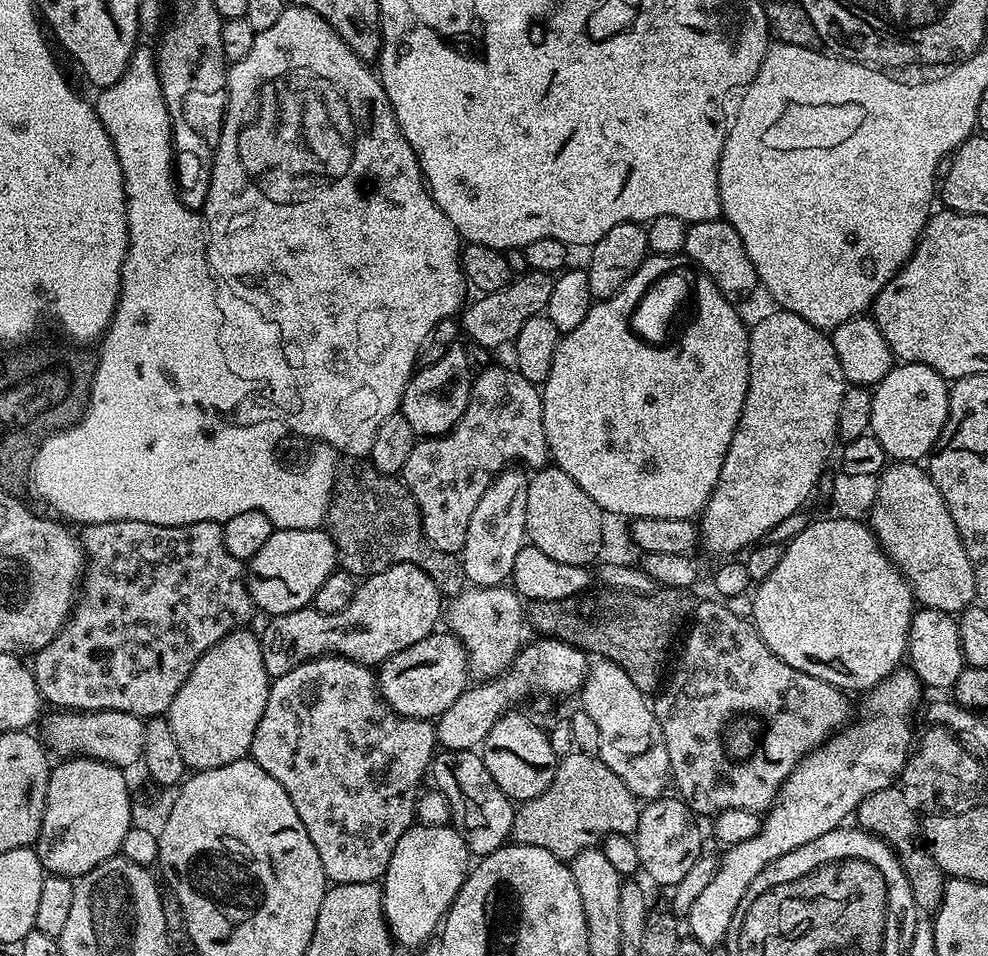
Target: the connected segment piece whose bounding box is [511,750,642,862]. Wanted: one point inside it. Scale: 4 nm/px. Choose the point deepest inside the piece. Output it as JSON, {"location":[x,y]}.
{"location":[585,802]}

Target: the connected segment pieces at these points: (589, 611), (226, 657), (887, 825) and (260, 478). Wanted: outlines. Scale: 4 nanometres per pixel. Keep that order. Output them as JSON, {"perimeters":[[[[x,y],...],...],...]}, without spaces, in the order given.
{"perimeters":[[[[662,587],[650,594],[604,590],[601,596],[592,595],[581,594],[554,602],[531,601],[526,608],[527,623],[531,627],[533,624],[541,637],[561,640],[585,654],[609,660],[630,674],[630,682],[638,690],[655,693],[666,676],[664,663],[668,660],[668,651],[672,643],[674,648],[693,611],[694,600],[688,597],[691,595],[683,588]]],[[[247,627],[238,628],[226,634],[190,670],[186,682],[178,694],[174,694],[174,702],[170,702],[166,719],[170,722],[170,730],[174,730],[174,739],[178,741],[178,751],[182,754],[185,769],[201,772],[218,766],[226,766],[230,762],[245,759],[252,751],[254,730],[258,730],[258,722],[262,722],[262,710],[266,710],[266,698],[270,678],[266,674],[266,666],[262,666],[262,650],[260,637]]],[[[893,786],[874,790],[870,798],[866,798],[858,805],[854,813],[854,820],[864,831],[886,841],[892,847],[892,851],[895,852],[906,874],[906,882],[910,882],[910,894],[914,898],[917,909],[924,914],[935,913],[944,897],[946,877],[924,844],[921,817],[907,801],[903,788]]],[[[144,46],[137,47],[130,58],[128,68],[122,74],[122,78],[118,78],[118,82],[114,82],[114,86],[103,89],[97,96],[100,97],[95,97],[94,107],[98,114],[98,118],[102,124],[106,126],[106,130],[114,142],[114,150],[118,154],[118,162],[122,166],[122,178],[124,179],[124,185],[126,186],[126,202],[128,203],[126,206],[126,214],[128,215],[128,257],[124,259],[124,269],[120,275],[120,301],[116,304],[116,312],[112,315],[112,322],[108,325],[108,330],[104,333],[102,343],[99,345],[99,347],[101,346],[100,360],[98,356],[98,359],[94,364],[94,371],[92,373],[92,397],[88,399],[88,410],[84,413],[83,418],[80,419],[78,423],[72,425],[70,428],[65,428],[62,432],[56,432],[54,435],[49,436],[47,440],[41,442],[39,448],[36,450],[36,457],[32,463],[32,470],[30,473],[31,487],[36,487],[37,494],[57,512],[53,512],[57,517],[63,518],[73,525],[80,524],[79,526],[101,524],[102,522],[114,522],[115,520],[137,520],[138,522],[161,524],[162,526],[182,526],[183,524],[206,522],[207,520],[223,522],[230,518],[234,518],[234,514],[244,513],[245,510],[258,510],[262,514],[266,514],[266,518],[270,518],[270,522],[277,529],[320,528],[321,525],[325,523],[328,515],[328,503],[332,497],[332,487],[336,481],[336,465],[338,463],[338,453],[336,449],[331,448],[328,444],[323,444],[320,440],[308,440],[305,436],[298,436],[291,428],[283,430],[283,428],[280,428],[279,424],[260,424],[260,427],[255,428],[228,428],[225,418],[216,417],[217,406],[225,408],[228,413],[231,413],[234,407],[228,400],[214,399],[216,396],[229,396],[229,394],[232,393],[232,383],[230,382],[228,372],[224,368],[224,360],[220,360],[220,352],[216,352],[216,343],[214,342],[214,338],[216,337],[216,304],[210,306],[210,312],[208,312],[208,308],[204,306],[204,304],[210,304],[210,290],[212,290],[212,280],[208,280],[208,272],[204,272],[204,248],[200,248],[200,244],[206,238],[206,225],[199,211],[188,208],[180,201],[180,193],[174,179],[174,153],[172,151],[172,126],[174,123],[174,116],[173,113],[168,110],[168,103],[164,101],[153,49],[151,47],[149,49],[144,48]]]]}

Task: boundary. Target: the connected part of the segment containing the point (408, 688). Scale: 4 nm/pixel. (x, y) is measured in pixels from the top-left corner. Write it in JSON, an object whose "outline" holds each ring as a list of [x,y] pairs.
{"outline":[[[437,630],[422,638],[422,642],[406,646],[406,650],[389,656],[378,668],[381,698],[398,714],[419,720],[435,721],[458,702],[469,684],[468,651],[448,630]]]}

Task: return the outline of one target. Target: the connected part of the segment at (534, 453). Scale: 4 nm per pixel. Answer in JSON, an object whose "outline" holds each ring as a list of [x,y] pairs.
{"outline":[[[492,364],[475,373],[468,405],[456,425],[445,436],[417,439],[402,479],[420,511],[425,538],[438,550],[459,553],[466,542],[470,514],[492,479],[517,462],[536,470],[549,460],[541,389],[522,378],[515,367]]]}

